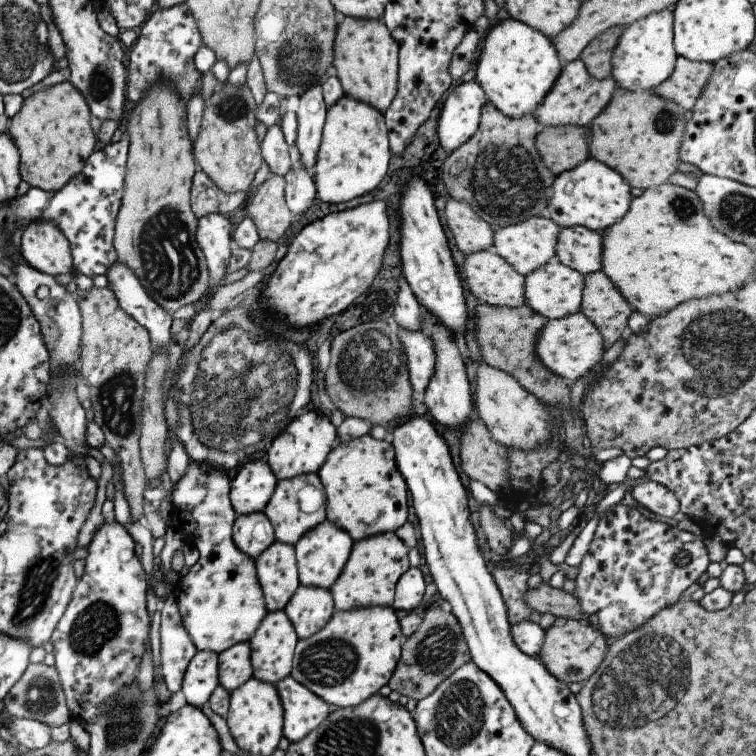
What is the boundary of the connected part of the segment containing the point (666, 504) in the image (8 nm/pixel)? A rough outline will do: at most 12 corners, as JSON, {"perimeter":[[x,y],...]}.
{"perimeter":[[647,478],[631,483],[635,502],[655,516],[669,518],[679,502]]}

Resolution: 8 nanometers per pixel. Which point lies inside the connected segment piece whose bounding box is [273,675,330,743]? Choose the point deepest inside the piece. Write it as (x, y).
(302, 710)

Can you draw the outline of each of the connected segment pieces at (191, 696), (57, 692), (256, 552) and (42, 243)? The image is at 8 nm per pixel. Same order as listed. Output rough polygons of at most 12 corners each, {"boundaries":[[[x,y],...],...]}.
{"boundaries":[[[197,651],[180,691],[201,707],[218,685],[218,654]],[[28,663],[1,702],[11,717],[71,720],[53,665]],[[264,512],[236,515],[233,544],[252,559],[276,538]],[[31,221],[19,253],[36,271],[73,274],[68,240],[53,223]]]}

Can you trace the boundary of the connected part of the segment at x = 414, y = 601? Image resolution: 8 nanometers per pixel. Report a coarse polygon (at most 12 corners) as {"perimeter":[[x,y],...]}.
{"perimeter":[[409,567],[394,586],[392,608],[398,615],[419,606],[423,575]]}

